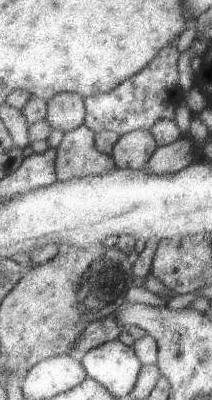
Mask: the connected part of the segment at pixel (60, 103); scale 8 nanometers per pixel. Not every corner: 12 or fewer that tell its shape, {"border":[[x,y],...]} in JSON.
{"border":[[61,93],[49,101],[47,120],[74,131],[86,124],[86,97]]}

